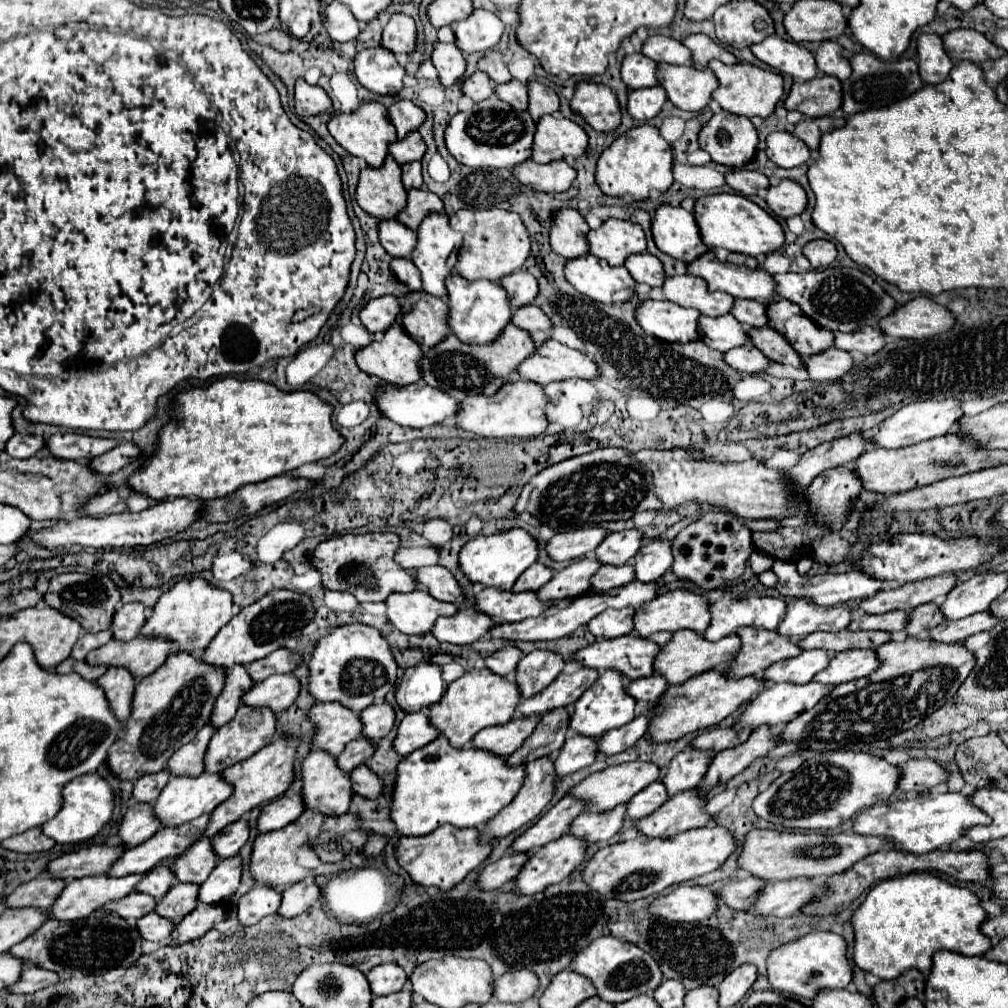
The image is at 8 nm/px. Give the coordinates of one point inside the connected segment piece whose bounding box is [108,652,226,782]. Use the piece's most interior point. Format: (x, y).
(170, 706)

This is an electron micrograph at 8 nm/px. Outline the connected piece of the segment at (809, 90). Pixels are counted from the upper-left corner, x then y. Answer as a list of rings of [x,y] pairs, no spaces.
[[[816,76],[808,82],[794,82],[784,102],[786,110],[798,110],[808,118],[828,116],[842,104],[840,80],[834,76]]]

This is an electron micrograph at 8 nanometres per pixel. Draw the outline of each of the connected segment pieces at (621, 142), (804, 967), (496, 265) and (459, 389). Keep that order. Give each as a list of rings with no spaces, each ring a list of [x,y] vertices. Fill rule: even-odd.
[[[636,126],[628,134],[618,136],[598,158],[596,164],[596,182],[600,190],[608,196],[632,196],[634,200],[646,200],[652,190],[664,192],[674,182],[672,176],[672,148],[660,136],[654,126]]]
[[[810,932],[798,940],[782,944],[780,948],[772,950],[766,960],[768,982],[772,990],[796,998],[814,998],[820,990],[832,988],[846,988],[852,980],[852,968],[846,958],[846,942],[842,936],[832,932]]]
[[[460,210],[450,218],[450,226],[464,234],[458,250],[456,272],[466,280],[490,280],[498,282],[502,276],[522,268],[530,254],[530,236],[518,214],[506,210]]]
[[[508,324],[502,330],[502,336],[498,336],[494,342],[482,344],[482,346],[462,344],[460,340],[456,340],[454,334],[448,334],[442,342],[438,342],[436,346],[424,352],[424,356],[420,358],[420,374],[428,386],[440,388],[442,392],[450,394],[458,402],[464,400],[468,394],[492,396],[502,384],[508,382],[508,376],[516,372],[516,366],[526,356],[530,356],[534,348],[536,346],[530,340],[530,334],[516,328],[514,324]]]

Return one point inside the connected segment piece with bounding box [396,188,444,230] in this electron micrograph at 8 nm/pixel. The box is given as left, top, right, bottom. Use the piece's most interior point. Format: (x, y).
(420, 200)

